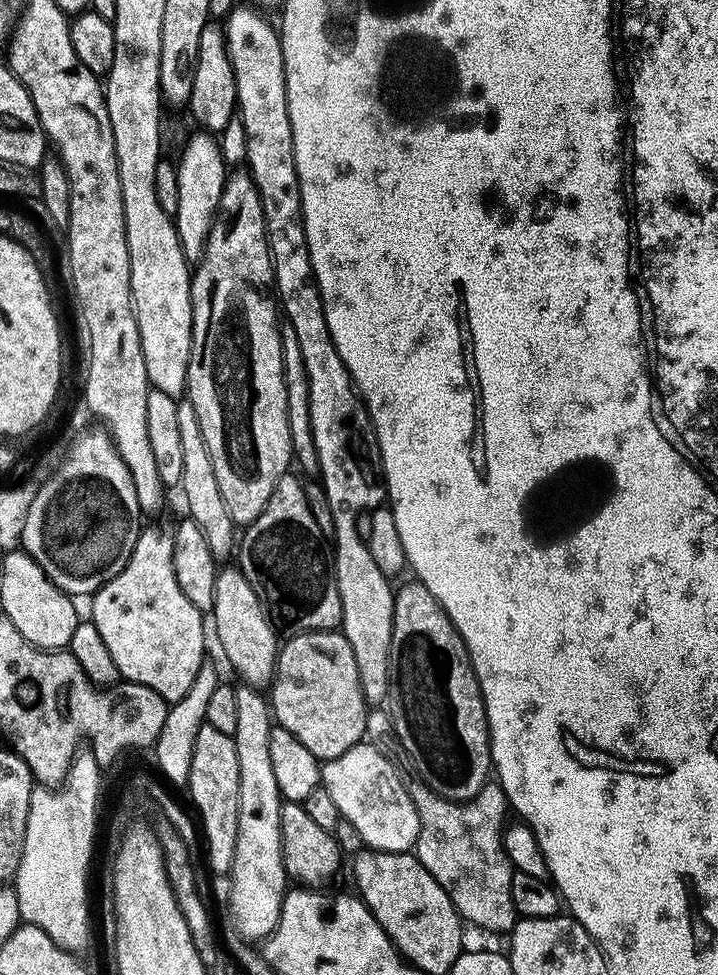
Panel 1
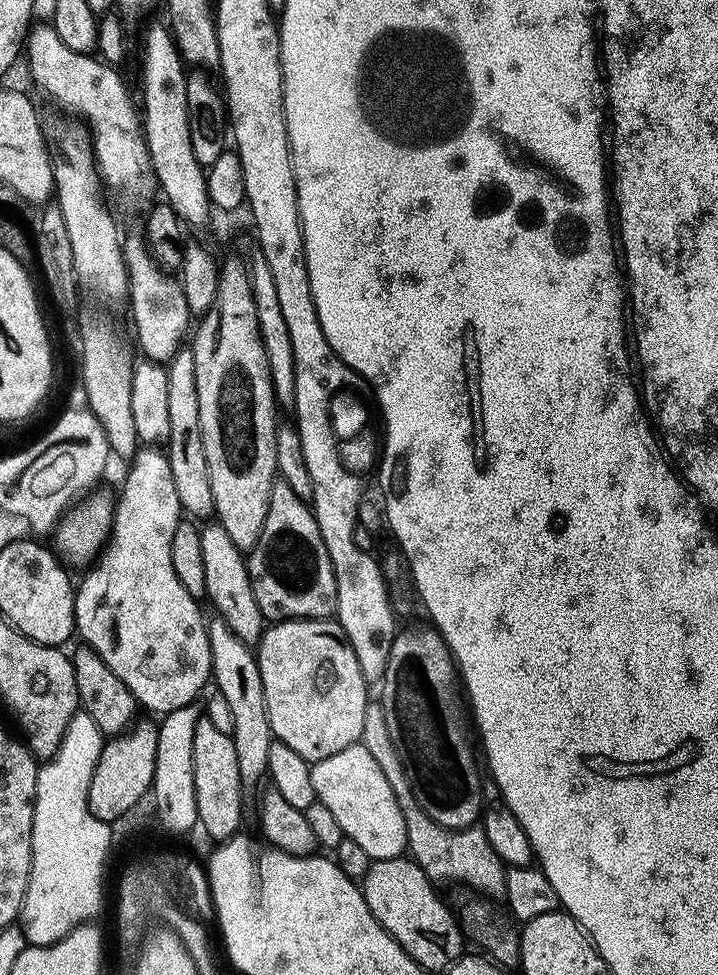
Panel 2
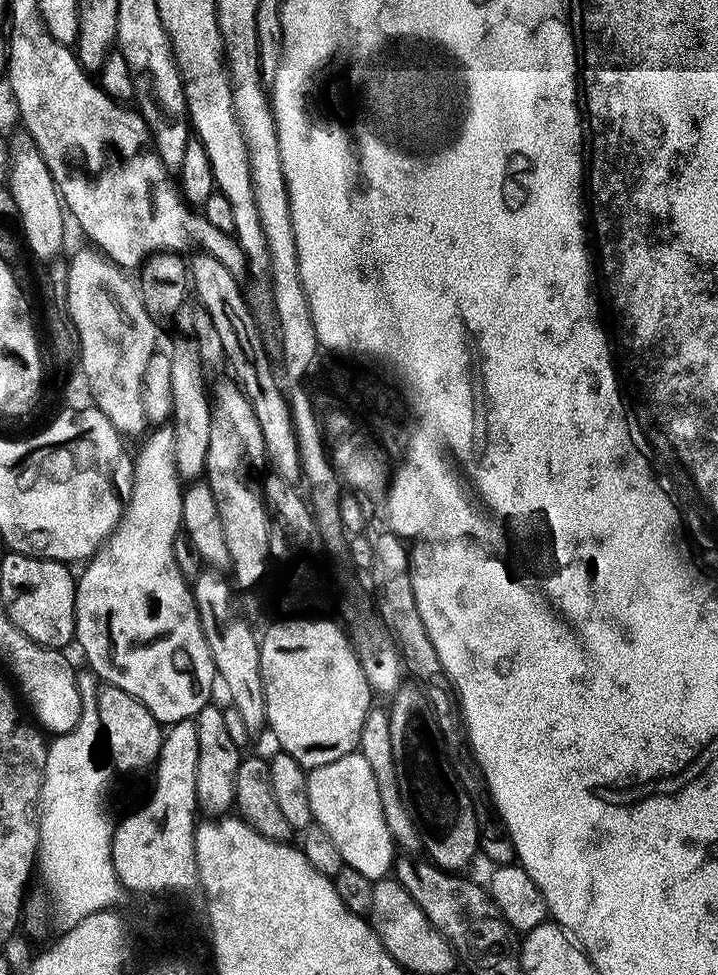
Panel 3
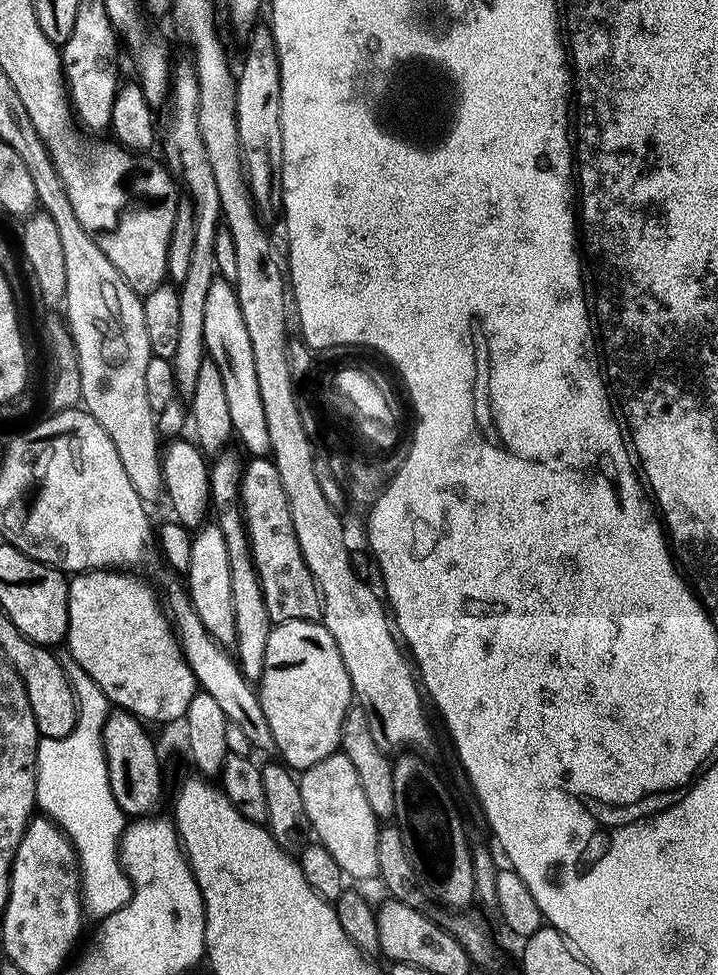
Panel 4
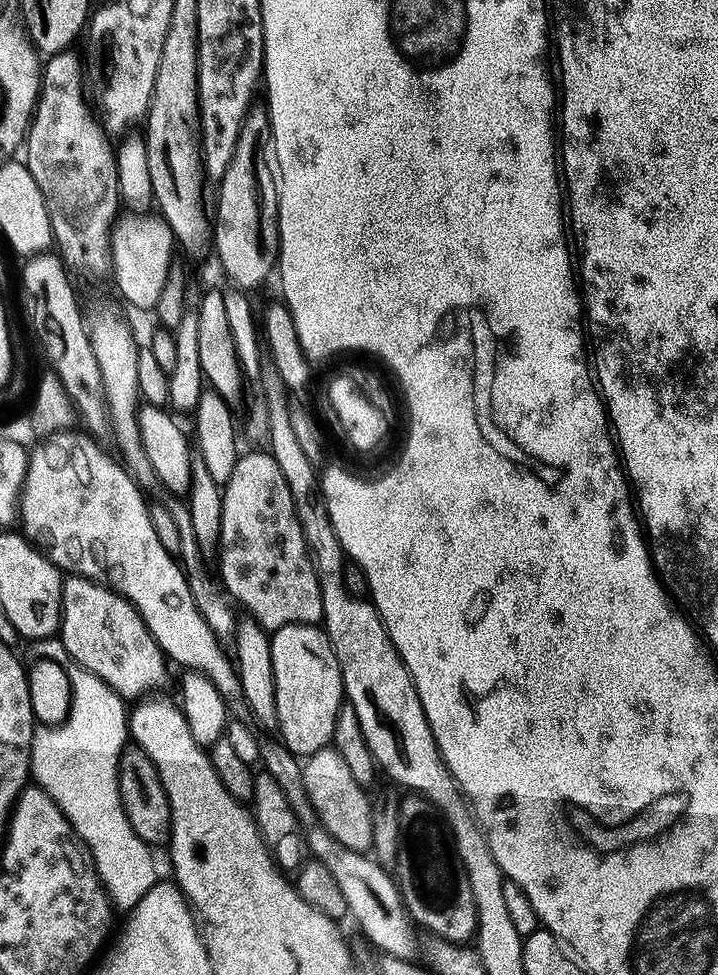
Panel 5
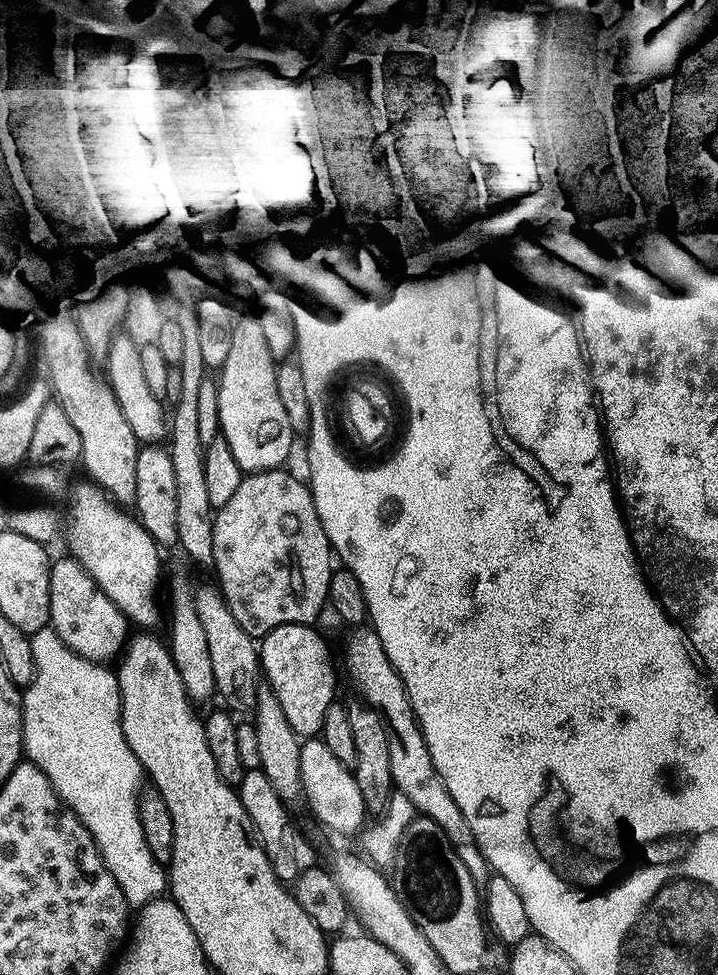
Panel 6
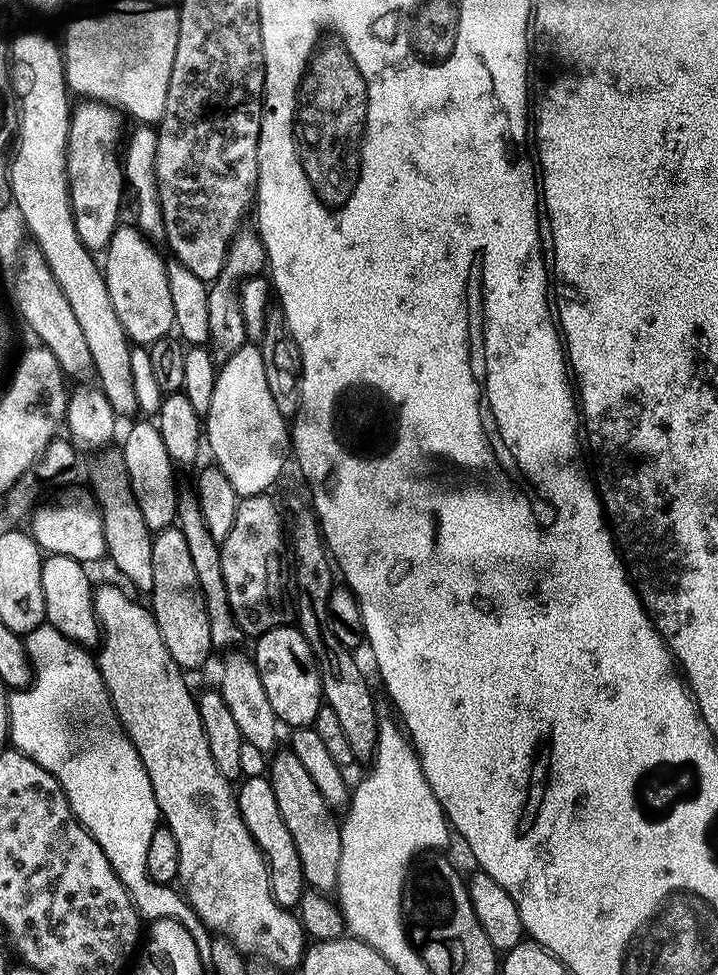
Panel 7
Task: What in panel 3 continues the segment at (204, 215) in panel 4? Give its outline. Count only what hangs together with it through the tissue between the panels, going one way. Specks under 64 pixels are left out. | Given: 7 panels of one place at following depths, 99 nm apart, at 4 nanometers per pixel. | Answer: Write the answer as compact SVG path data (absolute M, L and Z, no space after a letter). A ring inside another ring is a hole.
M182 307L178 315L180 328L188 336L180 336L173 342L168 352L170 358L170 390L174 394L172 419L170 427L174 438L174 462L178 466L181 481L196 482L205 475L206 454L210 450L210 418L212 405L210 390L204 386L206 373L202 366L202 358L198 354L198 342L194 333L193 309Z

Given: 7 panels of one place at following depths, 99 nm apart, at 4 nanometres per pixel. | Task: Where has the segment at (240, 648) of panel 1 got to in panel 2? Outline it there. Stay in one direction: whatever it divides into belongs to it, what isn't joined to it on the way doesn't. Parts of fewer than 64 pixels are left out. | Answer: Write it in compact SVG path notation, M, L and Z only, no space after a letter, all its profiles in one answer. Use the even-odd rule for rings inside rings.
M218 522L209 523L200 528L202 538L202 567L206 574L206 596L216 603L219 619L223 620L235 636L243 644L256 646L264 634L266 621L262 610L258 610L258 602L252 593L252 579L248 573L248 562L245 553L234 542L230 542L230 534L222 530Z

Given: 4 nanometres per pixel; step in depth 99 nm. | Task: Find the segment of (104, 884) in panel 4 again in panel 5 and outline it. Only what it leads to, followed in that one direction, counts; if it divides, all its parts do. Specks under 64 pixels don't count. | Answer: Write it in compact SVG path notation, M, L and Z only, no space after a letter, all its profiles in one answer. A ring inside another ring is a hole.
M59 638L35 641L36 656L58 662L66 670L72 687L72 705L68 717L61 724L37 727L32 736L32 767L31 775L39 787L54 798L56 805L66 814L66 818L74 826L74 830L82 838L82 842L90 850L92 861L108 898L121 913L131 912L134 906L153 886L158 883L156 876L156 860L152 857L153 849L130 830L130 822L126 822L126 814L122 810L122 798L118 794L118 762L130 740L128 726L129 709L123 696L118 695L102 678L98 678L90 670L81 666L68 653Z

